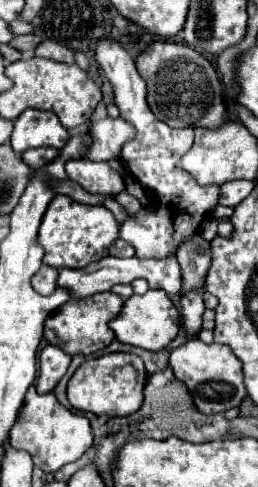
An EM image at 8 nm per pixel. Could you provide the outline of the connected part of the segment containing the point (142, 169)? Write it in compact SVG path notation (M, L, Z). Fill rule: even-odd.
M103 40L95 48L95 60L109 78L115 94L115 104L121 118L135 126L135 138L123 144L121 164L129 170L153 196L153 210L143 206L133 218L119 224L119 238L135 248L137 258L169 258L183 242L199 232L201 222L213 212L219 198L219 186L203 186L185 170L177 168L181 156L193 146L191 128L169 128L157 120L145 100L145 80L135 68L135 60L117 42Z

